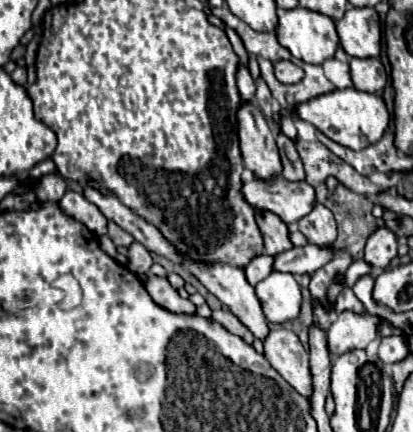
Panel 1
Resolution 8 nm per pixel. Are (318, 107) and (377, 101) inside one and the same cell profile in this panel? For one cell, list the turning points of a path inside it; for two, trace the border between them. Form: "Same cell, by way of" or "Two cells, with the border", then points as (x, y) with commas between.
Same cell, by way of (344, 98)

